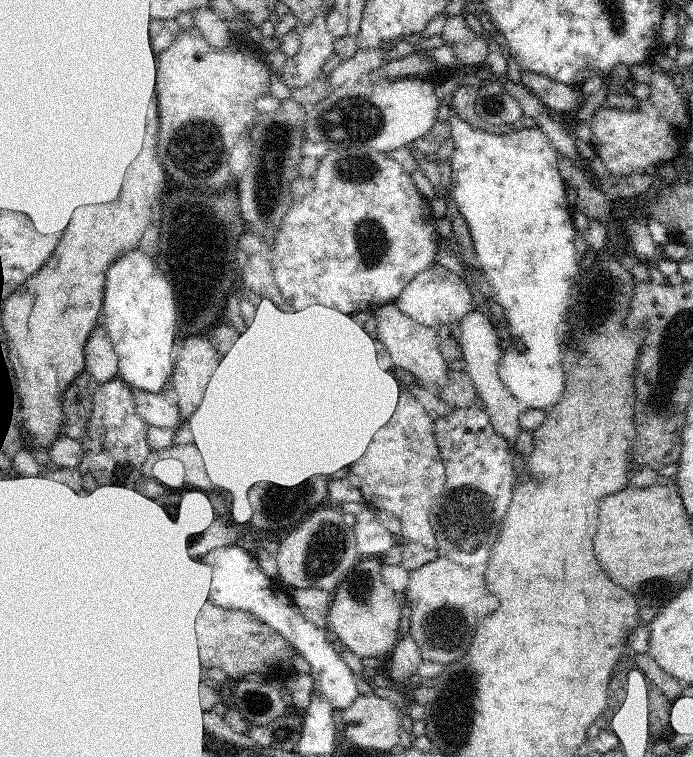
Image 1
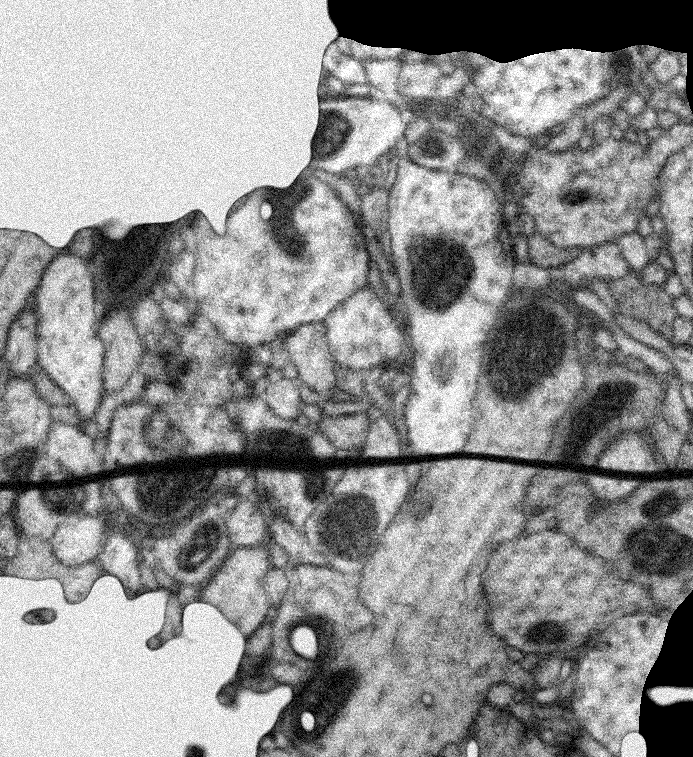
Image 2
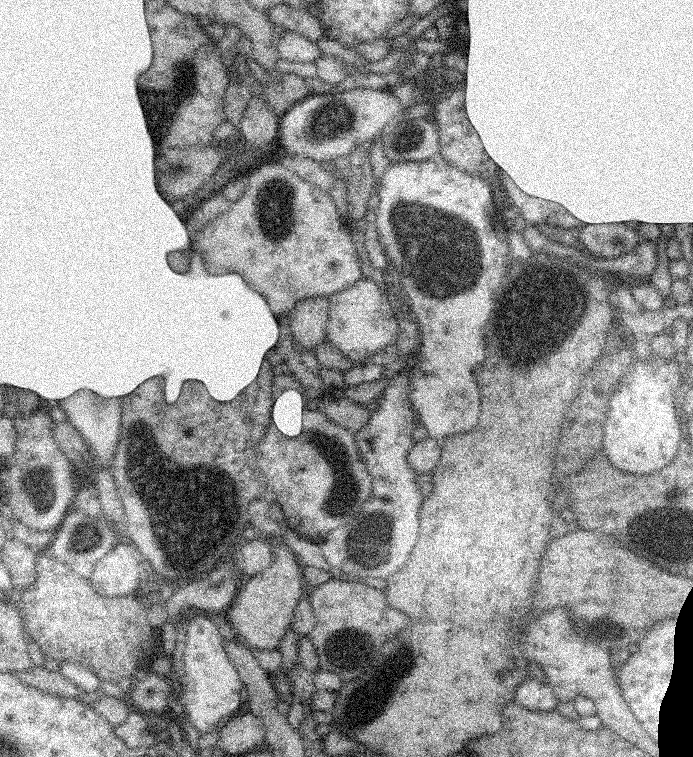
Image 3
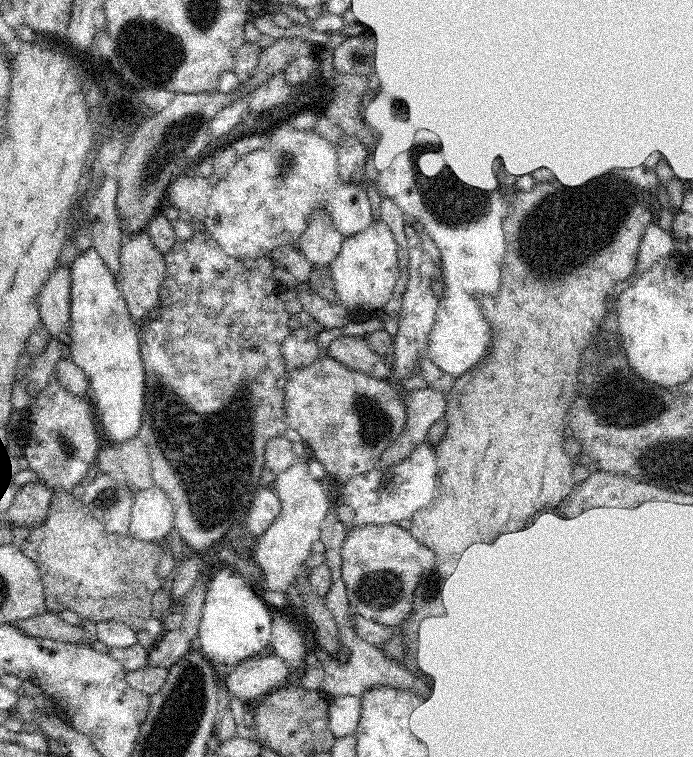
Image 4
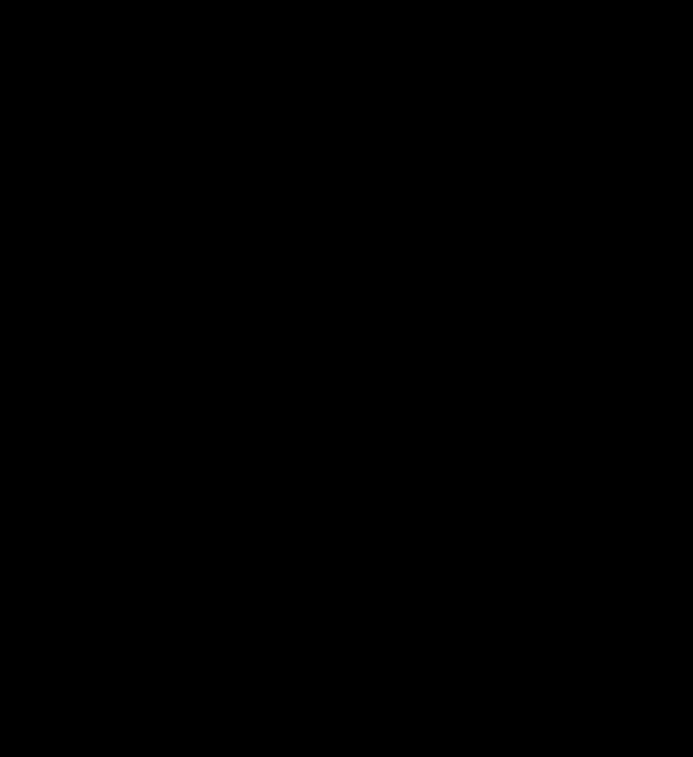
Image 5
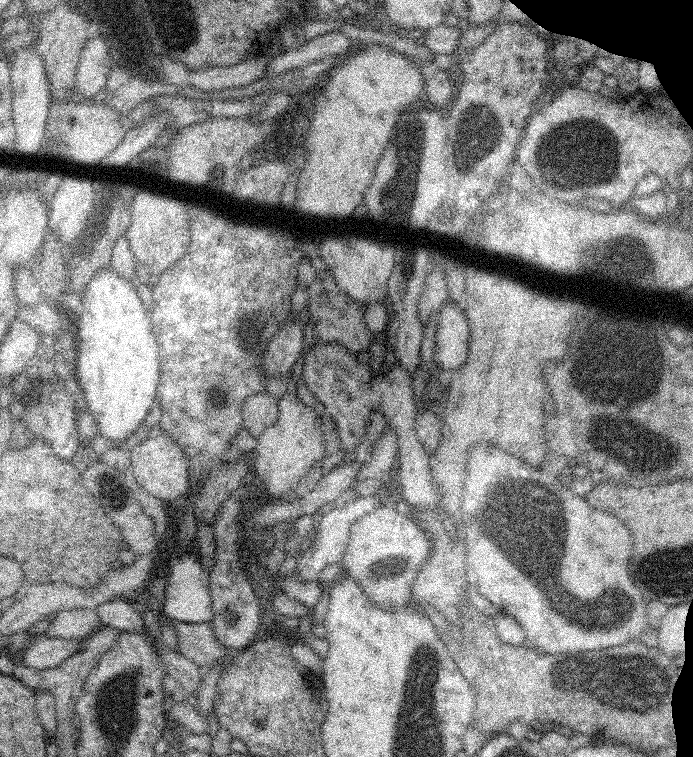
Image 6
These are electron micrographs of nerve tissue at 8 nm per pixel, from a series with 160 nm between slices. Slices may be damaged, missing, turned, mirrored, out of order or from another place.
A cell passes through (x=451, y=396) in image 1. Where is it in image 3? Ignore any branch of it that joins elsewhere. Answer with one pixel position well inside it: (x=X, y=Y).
(x=354, y=417)

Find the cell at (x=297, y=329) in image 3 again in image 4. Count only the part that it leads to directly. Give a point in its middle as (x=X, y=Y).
(x=321, y=243)

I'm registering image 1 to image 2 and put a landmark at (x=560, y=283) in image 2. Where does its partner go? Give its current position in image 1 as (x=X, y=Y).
(x=626, y=217)

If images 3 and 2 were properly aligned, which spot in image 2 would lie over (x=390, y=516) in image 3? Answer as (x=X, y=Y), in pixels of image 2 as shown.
(x=367, y=499)

